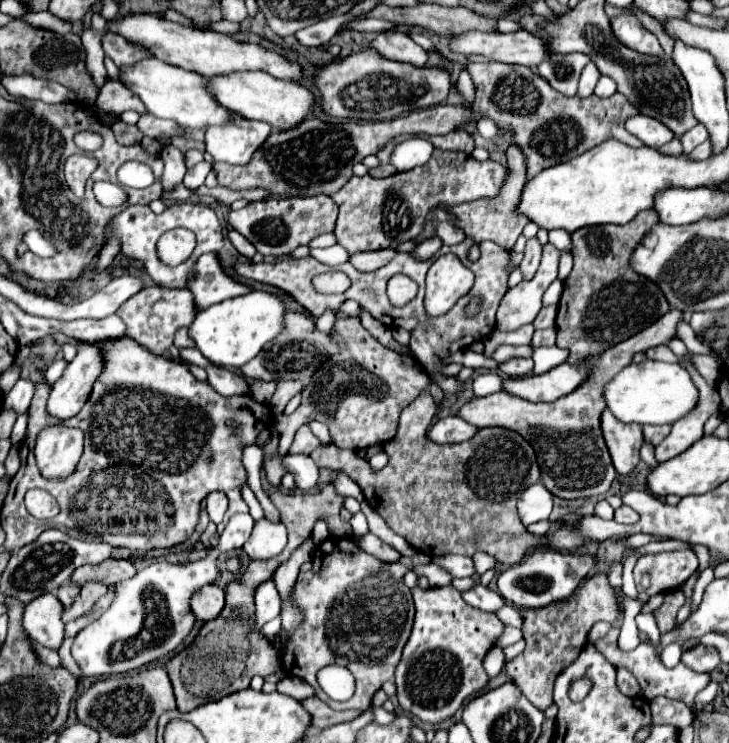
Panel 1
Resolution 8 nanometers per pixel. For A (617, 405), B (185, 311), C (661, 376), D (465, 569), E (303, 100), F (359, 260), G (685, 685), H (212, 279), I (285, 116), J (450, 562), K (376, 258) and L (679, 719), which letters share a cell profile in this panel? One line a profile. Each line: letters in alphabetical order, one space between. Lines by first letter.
A C
B
D J
E I
F K
G
H
L

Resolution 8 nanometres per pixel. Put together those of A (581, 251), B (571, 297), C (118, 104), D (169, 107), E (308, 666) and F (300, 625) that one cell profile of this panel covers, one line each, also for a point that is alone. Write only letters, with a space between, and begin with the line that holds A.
A B
C
D
E F

